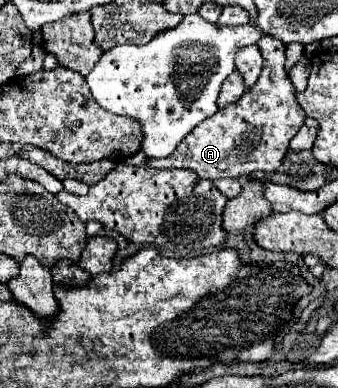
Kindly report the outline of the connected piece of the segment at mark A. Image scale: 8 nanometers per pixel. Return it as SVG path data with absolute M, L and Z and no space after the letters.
M261 37L257 47L265 59L263 73L257 85L237 103L219 109L209 121L203 121L189 133L185 141L167 159L149 159L153 169L191 169L203 179L243 177L253 171L273 173L279 169L289 141L297 135L305 121L305 111L299 109L293 85L285 73L285 45L273 37Z

